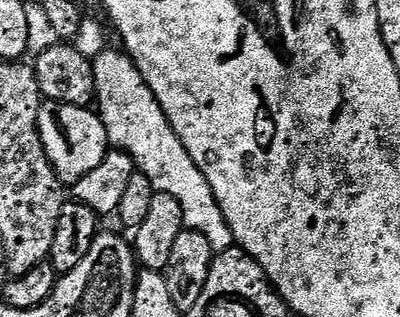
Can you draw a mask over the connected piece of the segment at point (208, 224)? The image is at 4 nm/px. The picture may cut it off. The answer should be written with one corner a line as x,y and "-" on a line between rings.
105,48
91,61
94,70
94,104
106,128
109,145
131,157
137,171
151,180
155,193
166,193
175,198
182,210
183,224
187,231
202,233
211,243
213,253
226,252
234,241
216,204
213,191
169,126
165,112
137,70
135,61
127,53
111,48

